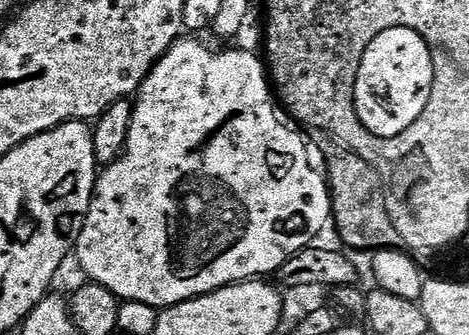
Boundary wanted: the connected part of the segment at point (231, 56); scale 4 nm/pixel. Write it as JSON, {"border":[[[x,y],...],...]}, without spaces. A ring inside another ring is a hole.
{"border":[[[178,39],[145,75],[145,80],[132,101],[133,117],[127,130],[125,148],[113,163],[100,169],[97,182],[93,185],[93,201],[89,204],[89,212],[75,241],[75,257],[77,256],[82,270],[89,275],[86,277],[92,283],[107,286],[107,290],[114,292],[121,300],[147,302],[147,306],[158,310],[169,308],[172,304],[182,304],[184,300],[202,296],[228,284],[238,284],[240,280],[265,278],[268,277],[268,272],[269,275],[276,273],[287,262],[287,258],[310,247],[316,241],[313,239],[324,230],[325,224],[327,228],[331,220],[326,177],[319,171],[318,165],[316,168],[309,161],[311,148],[306,137],[304,140],[296,132],[296,127],[288,128],[281,121],[282,113],[271,91],[266,65],[258,57],[257,61],[249,52],[240,52],[237,48],[229,48],[226,52],[212,52],[207,45],[200,44],[197,40],[200,39]]]}

